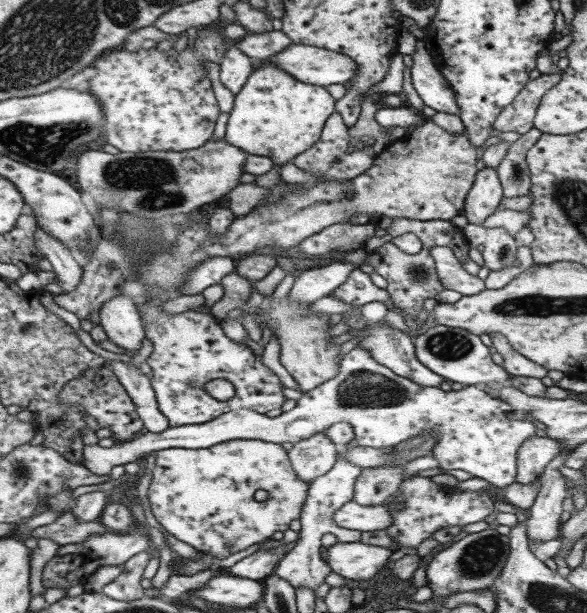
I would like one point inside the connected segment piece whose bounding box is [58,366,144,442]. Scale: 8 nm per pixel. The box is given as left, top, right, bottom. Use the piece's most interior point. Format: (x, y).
(99, 391)

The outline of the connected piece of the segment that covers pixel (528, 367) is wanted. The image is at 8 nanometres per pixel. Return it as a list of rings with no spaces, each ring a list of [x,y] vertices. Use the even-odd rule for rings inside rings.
[[[494,332],[489,336],[492,338],[492,343],[494,343],[495,352],[501,354],[504,359],[502,368],[506,372],[510,372],[513,376],[528,376],[538,379],[548,377],[548,369],[535,364],[532,360],[525,358],[520,352],[514,350],[508,343],[508,339],[503,335]]]

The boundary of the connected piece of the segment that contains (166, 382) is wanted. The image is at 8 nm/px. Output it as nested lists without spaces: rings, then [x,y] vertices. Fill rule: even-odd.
[[[135,299],[135,301],[137,301],[138,310],[140,310],[140,317],[143,322],[143,328],[145,329],[145,338],[150,340],[150,343],[152,343],[152,346],[154,347],[153,353],[146,361],[148,363],[148,366],[152,368],[151,386],[152,389],[155,391],[155,396],[160,412],[162,412],[162,414],[166,416],[170,427],[182,426],[187,424],[204,424],[209,420],[214,420],[217,416],[220,416],[225,412],[235,411],[241,408],[252,409],[256,412],[259,412],[260,414],[265,415],[268,410],[276,410],[276,408],[281,408],[282,404],[284,404],[286,398],[282,394],[283,387],[280,383],[280,380],[275,376],[276,374],[274,374],[274,372],[272,372],[272,370],[270,370],[268,366],[264,365],[261,362],[261,356],[256,358],[247,345],[234,343],[233,340],[227,338],[224,335],[224,332],[221,330],[221,326],[220,324],[218,324],[218,321],[215,320],[214,316],[212,316],[213,313],[211,313],[210,315],[206,315],[204,314],[204,312],[186,310],[182,313],[178,312],[176,314],[172,314],[160,308],[159,304],[150,303],[150,301],[143,301],[143,299],[141,299],[141,301],[139,299]],[[216,379],[224,379],[226,381],[230,381],[230,383],[234,385],[236,395],[232,399],[226,401],[220,401],[216,400],[216,398],[212,398],[212,396],[210,396],[210,394],[208,394],[208,392],[206,392],[206,390],[204,389],[204,385],[207,382]]]

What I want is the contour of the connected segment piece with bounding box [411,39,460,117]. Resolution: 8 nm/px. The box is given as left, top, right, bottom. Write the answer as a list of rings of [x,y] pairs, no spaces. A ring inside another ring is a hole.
[[[422,39],[416,42],[416,50],[412,54],[412,59],[412,84],[424,104],[437,112],[460,117],[460,105],[456,103],[454,90],[440,69],[432,62]]]

